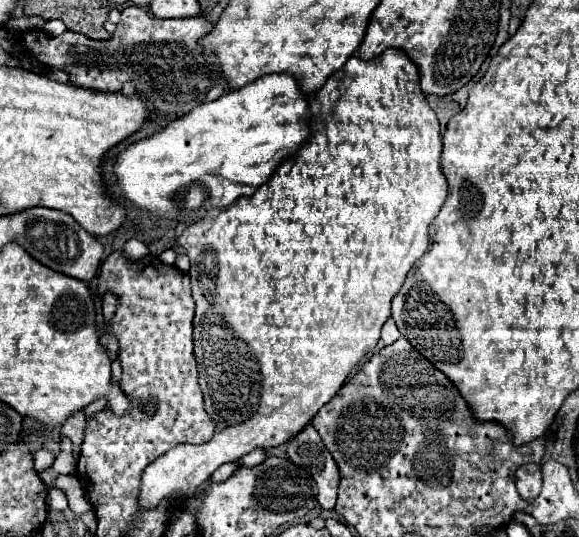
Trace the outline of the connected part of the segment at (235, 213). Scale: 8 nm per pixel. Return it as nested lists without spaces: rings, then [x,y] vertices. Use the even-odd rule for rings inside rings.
[[[386,49],[382,55],[362,61],[360,57],[352,55],[330,79],[316,91],[312,99],[312,111],[326,109],[328,123],[322,125],[318,119],[314,119],[312,135],[310,139],[300,147],[298,155],[292,159],[286,159],[274,175],[254,191],[254,195],[244,195],[238,199],[238,203],[232,203],[224,209],[212,209],[210,215],[204,219],[192,223],[182,231],[178,237],[178,243],[186,249],[186,255],[190,257],[190,279],[192,279],[192,297],[196,301],[196,315],[194,315],[194,355],[198,363],[200,373],[200,387],[206,401],[208,415],[216,421],[216,435],[212,441],[204,445],[178,445],[170,453],[158,457],[154,463],[150,463],[142,475],[142,493],[140,493],[140,507],[142,511],[158,507],[166,497],[176,493],[180,499],[188,499],[200,483],[210,479],[212,471],[216,471],[224,463],[232,463],[240,459],[242,455],[254,451],[254,449],[270,449],[276,445],[282,445],[284,441],[298,435],[312,417],[320,411],[324,403],[328,403],[338,389],[346,383],[352,369],[358,365],[358,361],[374,351],[380,329],[384,321],[390,317],[390,301],[396,295],[396,291],[402,287],[408,271],[412,265],[426,253],[428,249],[428,225],[438,215],[446,193],[446,177],[440,171],[440,153],[442,153],[442,137],[440,137],[440,125],[434,115],[434,111],[428,107],[426,95],[420,89],[420,79],[416,65],[406,57],[400,49]],[[220,319],[228,329],[220,329]]]

